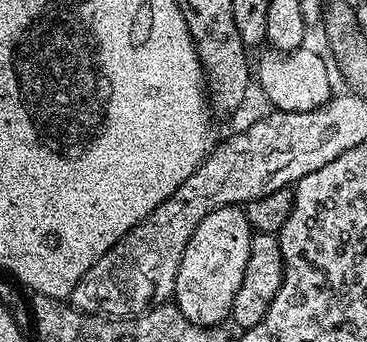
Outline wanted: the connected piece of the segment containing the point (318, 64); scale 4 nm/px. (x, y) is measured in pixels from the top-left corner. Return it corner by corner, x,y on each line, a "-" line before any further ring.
302,46
293,52
278,54
273,50
265,50
261,57
255,60
255,84
261,87
261,92
273,103
276,111
307,112
328,104
334,95
333,80
329,77
329,68
325,60
317,52
312,52
309,46

